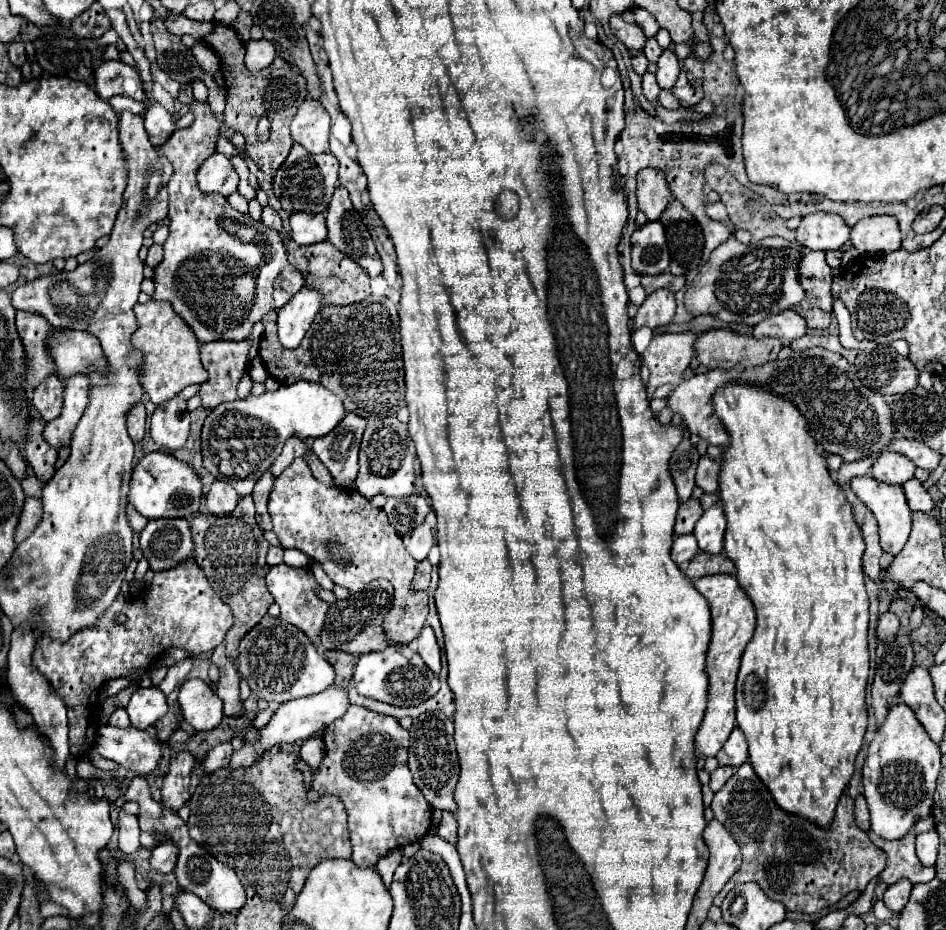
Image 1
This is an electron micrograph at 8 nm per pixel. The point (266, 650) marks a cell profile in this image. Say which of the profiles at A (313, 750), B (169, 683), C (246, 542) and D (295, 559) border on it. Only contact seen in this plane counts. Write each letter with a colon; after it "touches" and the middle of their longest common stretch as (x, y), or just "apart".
A: apart
B: apart
C: touches (245, 633)
D: apart

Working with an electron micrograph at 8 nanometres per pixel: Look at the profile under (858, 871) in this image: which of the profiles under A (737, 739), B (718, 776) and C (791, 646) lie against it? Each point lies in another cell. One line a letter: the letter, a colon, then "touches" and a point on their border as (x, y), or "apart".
A: touches (741, 764)
B: touches (726, 782)
C: touches (789, 811)

